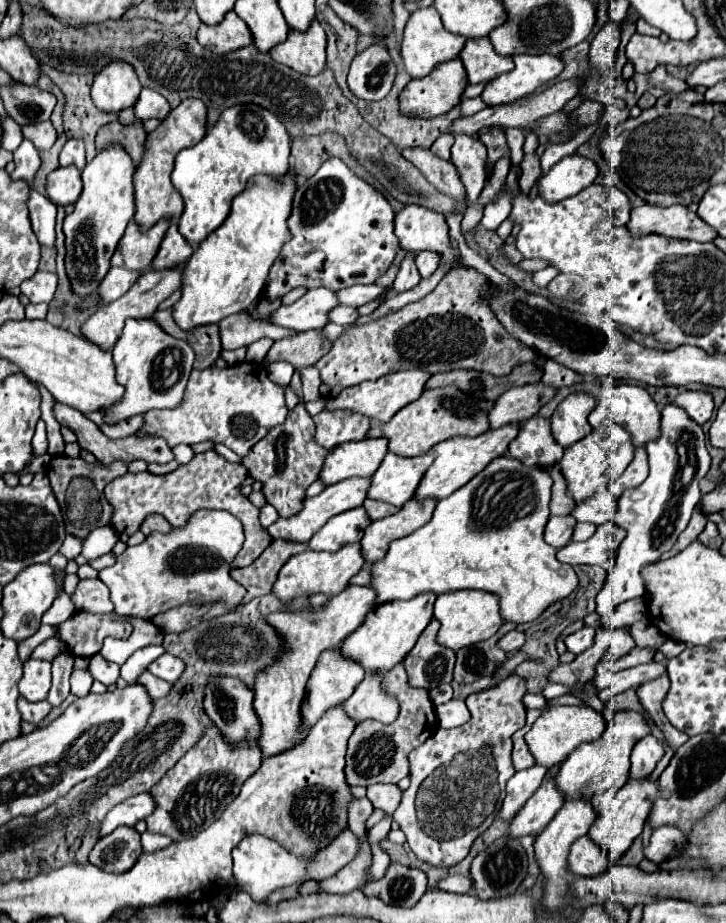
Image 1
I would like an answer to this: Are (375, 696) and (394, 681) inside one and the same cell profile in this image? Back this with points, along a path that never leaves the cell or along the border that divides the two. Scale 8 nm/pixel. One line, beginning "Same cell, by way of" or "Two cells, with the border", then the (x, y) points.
Two cells, with the border (358, 722), (374, 719), (379, 720), (385, 725), (390, 725), (399, 718), (400, 708), (397, 698), (383, 689), (383, 676)

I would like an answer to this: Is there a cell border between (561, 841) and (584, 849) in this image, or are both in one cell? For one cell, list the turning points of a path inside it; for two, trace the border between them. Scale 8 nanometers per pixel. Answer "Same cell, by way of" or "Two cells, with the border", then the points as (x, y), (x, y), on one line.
Two cells, with the border (578, 878), (569, 871), (567, 857), (569, 856), (571, 845), (579, 837), (587, 836)

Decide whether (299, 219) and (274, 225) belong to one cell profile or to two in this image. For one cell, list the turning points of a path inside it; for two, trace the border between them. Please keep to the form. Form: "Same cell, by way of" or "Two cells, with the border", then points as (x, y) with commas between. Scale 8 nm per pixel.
Two cells, with the border (261, 295), (265, 279), (275, 259), (279, 256), (281, 247), (290, 239), (289, 228), (286, 228), (286, 220), (290, 215), (296, 187)

